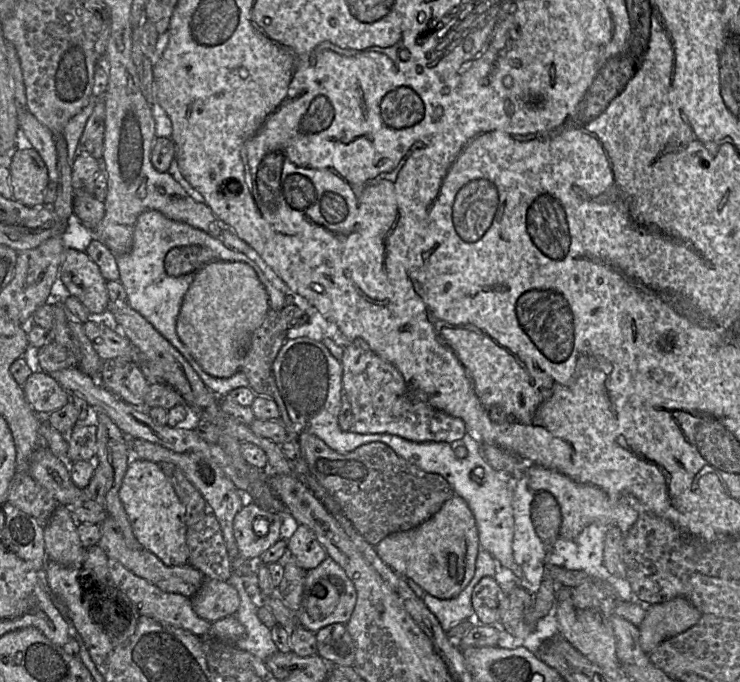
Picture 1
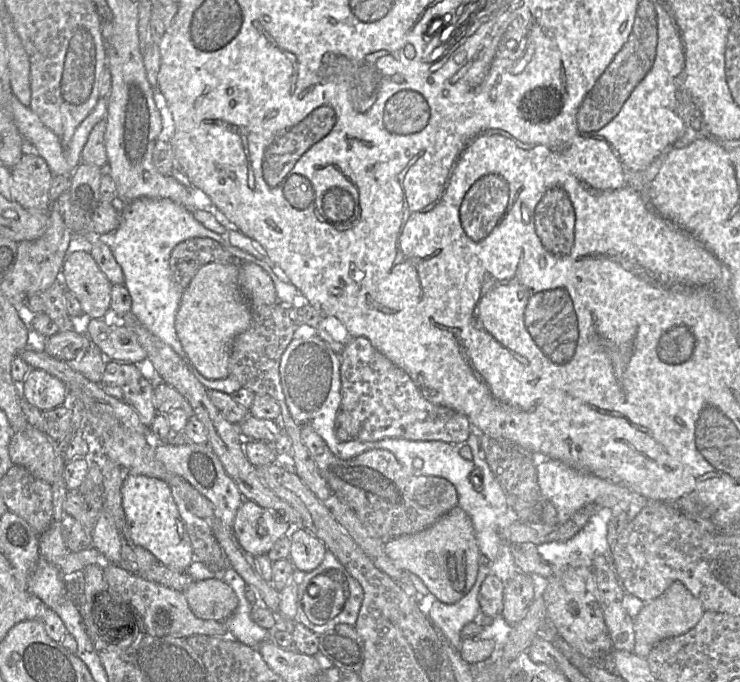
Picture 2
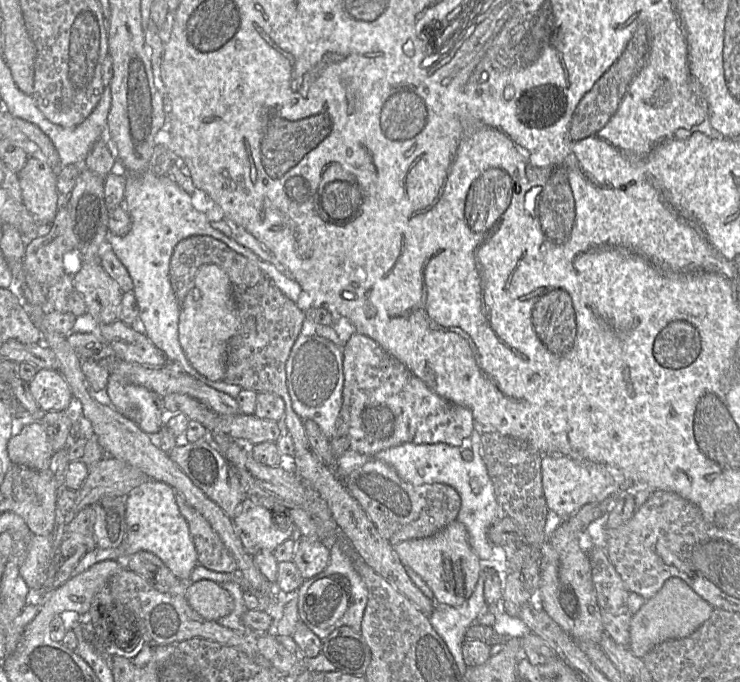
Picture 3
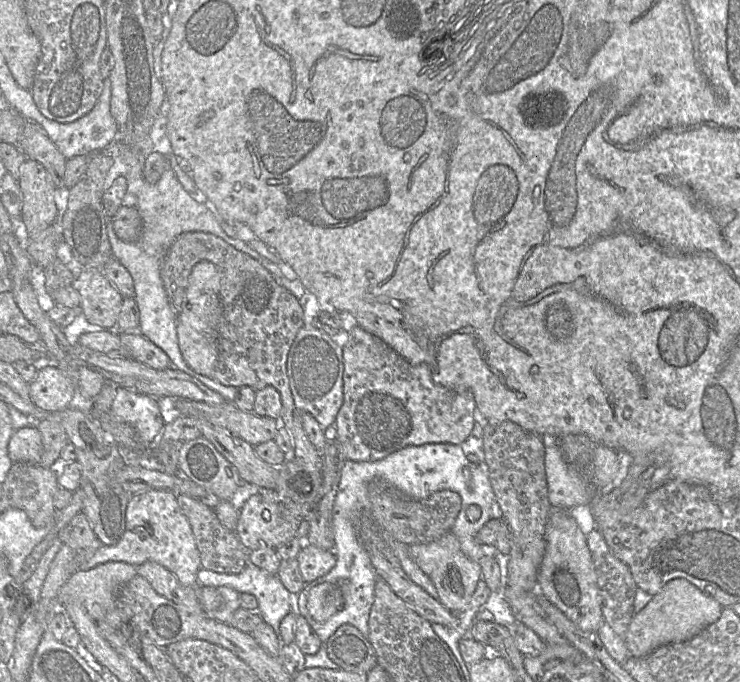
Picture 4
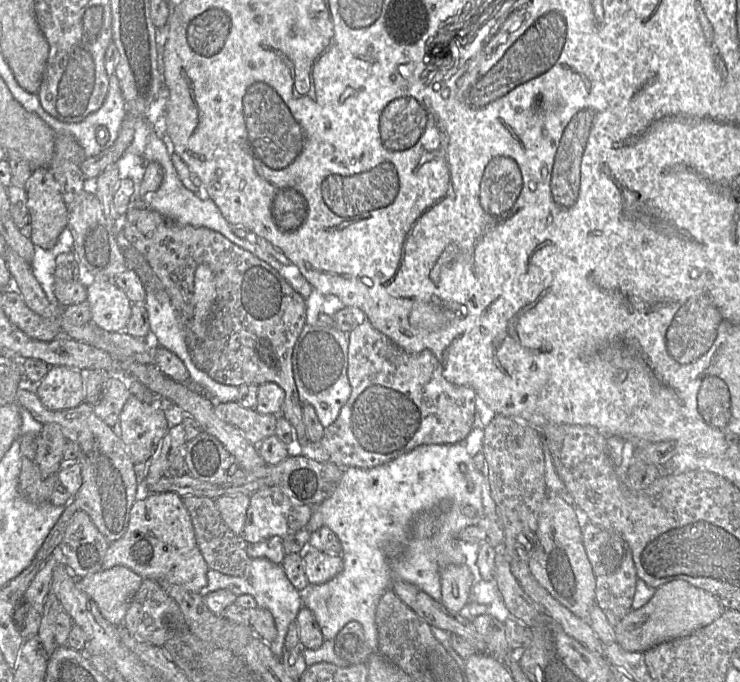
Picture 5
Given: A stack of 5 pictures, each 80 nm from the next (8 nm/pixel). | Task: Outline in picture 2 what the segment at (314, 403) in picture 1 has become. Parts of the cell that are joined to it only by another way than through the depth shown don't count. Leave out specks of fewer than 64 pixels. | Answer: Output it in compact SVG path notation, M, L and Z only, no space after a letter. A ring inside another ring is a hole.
M318 335L293 338L281 356L279 373L285 402L294 422L310 426L326 442L332 453L340 459L353 458L364 451L377 449L377 441L351 439L341 442L334 431L334 422L341 409L341 358Z

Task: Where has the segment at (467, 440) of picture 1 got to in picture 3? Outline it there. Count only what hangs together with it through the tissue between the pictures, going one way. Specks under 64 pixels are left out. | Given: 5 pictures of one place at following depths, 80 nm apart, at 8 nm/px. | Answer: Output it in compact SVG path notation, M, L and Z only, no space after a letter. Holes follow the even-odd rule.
M473 430L470 438L473 453L471 461L463 460L461 446L453 446L447 443L403 443L382 450L373 458L390 465L402 480L413 485L443 483L453 487L461 498L461 507L456 520L465 525L470 546L481 560L483 567L483 563L490 560L493 548L487 536L488 530L502 516L502 513L493 482L480 453L481 433Z

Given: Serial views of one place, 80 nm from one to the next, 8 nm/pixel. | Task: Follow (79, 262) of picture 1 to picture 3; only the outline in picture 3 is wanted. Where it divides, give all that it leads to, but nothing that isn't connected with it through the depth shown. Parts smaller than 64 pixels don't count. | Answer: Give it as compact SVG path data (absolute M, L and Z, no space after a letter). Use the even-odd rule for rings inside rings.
M85 261L81 269L72 276L73 288L84 299L86 313L99 325L111 324L118 319L123 292L118 284L105 272L99 261Z

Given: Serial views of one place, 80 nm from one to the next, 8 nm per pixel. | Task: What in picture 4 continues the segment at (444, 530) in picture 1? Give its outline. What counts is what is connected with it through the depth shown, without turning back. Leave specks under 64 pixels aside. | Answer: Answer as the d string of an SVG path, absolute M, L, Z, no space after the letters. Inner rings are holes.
M452 532L429 543L412 544L409 551L417 565L432 580L443 606L457 613L468 604L482 578L481 566L463 553L459 540Z

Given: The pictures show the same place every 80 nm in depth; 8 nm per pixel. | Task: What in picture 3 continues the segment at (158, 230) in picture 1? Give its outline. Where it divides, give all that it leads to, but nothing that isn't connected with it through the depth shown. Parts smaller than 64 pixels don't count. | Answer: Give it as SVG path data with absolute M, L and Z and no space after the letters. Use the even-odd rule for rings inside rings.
M144 171L141 173L126 172L125 176L123 205L131 217L131 229L124 236L115 235L108 230L107 241L116 257L127 269L133 282L132 292L139 309L138 323L135 326L165 354L168 362L207 386L235 399L242 390L240 386L224 381L211 381L199 374L190 365L181 348L178 339L181 305L175 297L169 280L170 259L176 244L194 235L211 236L253 261L268 274L277 288L293 302L296 303L298 300L302 288L297 281L284 276L274 265L264 261L231 237L214 229L210 225L206 213L199 212L193 207L190 195L169 174L157 176L151 171Z

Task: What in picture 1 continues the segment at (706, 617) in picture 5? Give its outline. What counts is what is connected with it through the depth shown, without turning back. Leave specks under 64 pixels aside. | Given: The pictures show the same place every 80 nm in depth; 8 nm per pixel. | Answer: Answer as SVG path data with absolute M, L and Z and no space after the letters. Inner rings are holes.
M683 597L645 605L645 609L645 617L638 629L640 647L646 654L666 638L695 625L701 617L701 612Z

